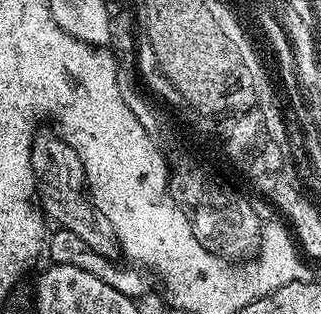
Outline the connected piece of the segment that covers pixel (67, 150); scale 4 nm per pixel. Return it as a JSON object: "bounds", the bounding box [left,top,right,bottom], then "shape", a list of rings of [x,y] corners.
{"bounds":[31,132,121,260],"shape":[[[39,132],[31,139],[31,163],[35,173],[37,202],[42,213],[48,219],[51,217],[58,229],[73,232],[78,238],[85,240],[85,244],[89,244],[93,252],[112,260],[118,259],[121,251],[117,232],[113,232],[113,224],[109,224],[107,217],[91,202],[85,189],[83,161],[81,156],[77,156],[75,149],[64,138],[60,138],[58,133]]]}

